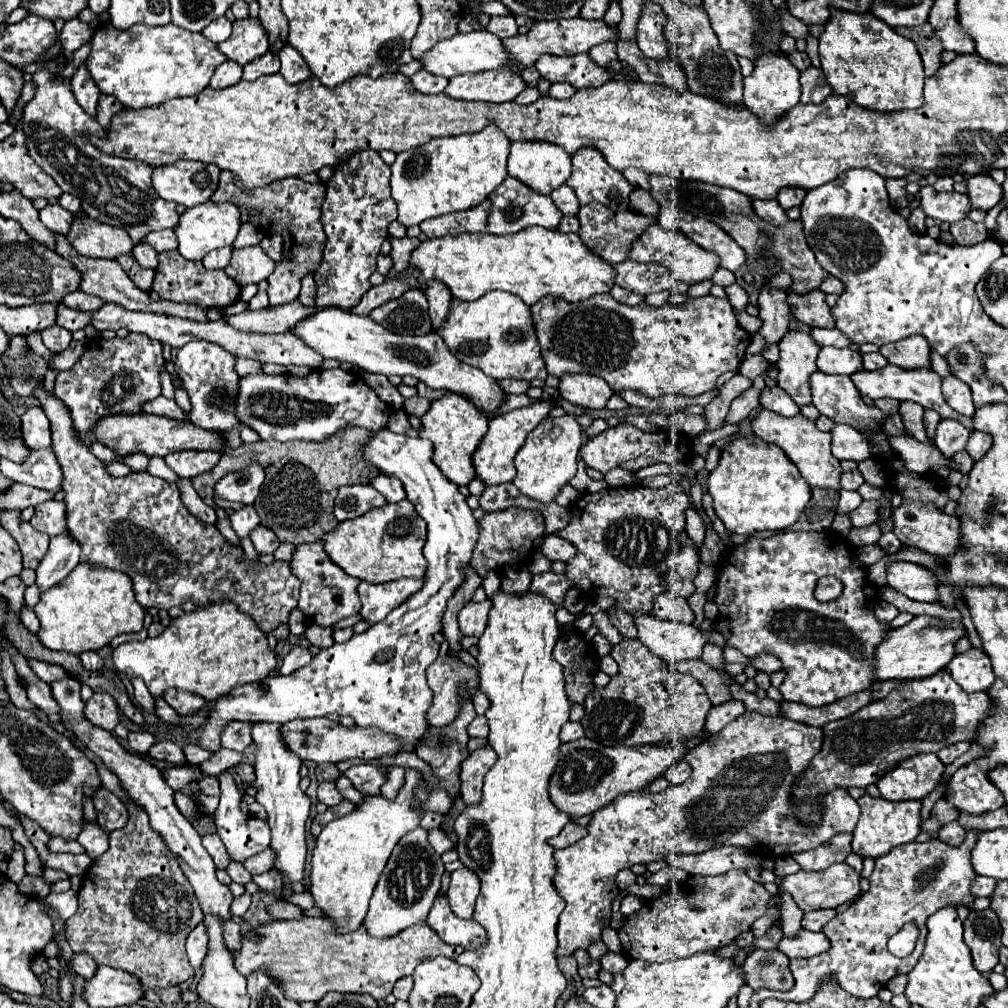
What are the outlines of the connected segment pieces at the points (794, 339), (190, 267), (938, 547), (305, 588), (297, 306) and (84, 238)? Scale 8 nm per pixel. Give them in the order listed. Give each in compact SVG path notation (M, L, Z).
M790 330L780 344L778 386L786 390L798 406L810 404L810 374L816 372L816 356L820 346L816 340L798 330Z
M178 250L160 254L160 264L156 268L152 290L158 292L164 300L188 302L188 304L196 304L204 310L226 308L226 306L234 304L240 296L240 286L234 280L230 280L224 270L206 270L200 260L198 262L196 260L184 260Z
M902 502L902 506L892 512L892 520L894 520L894 534L902 544L916 546L920 550L926 550L942 558L952 556L954 552L958 552L958 548L962 548L962 530L960 530L958 518L940 512L934 504Z
M322 542L298 546L290 564L292 564L292 572L302 580L298 606L316 624L334 626L338 620L358 614L358 610L360 610L360 600L358 600L358 592L356 592L358 580L352 576L346 576L338 566L334 566L328 560L326 552L322 550Z
M294 300L292 304L284 304L284 306L274 306L274 308L264 308L260 312L252 312L246 310L242 314L236 316L224 316L224 320L228 324L232 324L238 330L246 330L246 332L290 332L290 328L294 328L294 324L298 324L298 320L304 320L306 316L310 316L310 312L320 312L322 308L318 306L302 306L298 300Z
M74 216L66 238L78 254L88 258L114 260L118 254L132 252L130 236L122 228L102 224L88 216Z

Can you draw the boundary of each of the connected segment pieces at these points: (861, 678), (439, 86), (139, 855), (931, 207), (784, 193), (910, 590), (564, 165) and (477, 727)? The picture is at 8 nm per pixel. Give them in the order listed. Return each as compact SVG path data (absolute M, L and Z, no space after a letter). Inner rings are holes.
M778 532L760 542L760 548L750 548L750 538L746 544L734 546L718 564L720 578L716 578L718 618L714 628L724 636L726 644L740 650L746 658L758 654L772 654L780 658L786 680L782 682L784 700L800 702L806 706L824 706L842 696L870 690L874 684L874 648L878 640L886 636L890 624L878 622L874 616L874 604L878 600L878 588L868 582L866 566L854 558L856 552L848 542L840 542L826 532ZM834 574L842 580L844 590L832 602L818 602L814 598L814 588L818 578Z
M416 72L412 78L412 84L418 92L422 94L440 94L444 92L446 84L448 84L448 78L444 76L434 76L434 74L428 74L428 72Z
M48 722L56 731L67 736L73 744L79 748L98 768L102 786L114 794L120 796L120 800L130 810L130 820L124 828L110 832L110 848L104 852L98 862L94 860L92 866L86 870L82 878L82 888L78 890L78 912L66 920L66 940L74 952L86 952L90 954L96 964L104 964L110 968L124 970L132 976L136 976L142 986L146 988L166 988L166 986L180 985L194 976L194 969L188 964L186 958L186 938L192 932L194 926L202 922L202 910L198 908L198 900L194 896L194 890L190 888L190 882L186 880L184 872L178 868L178 860L170 856L170 850L166 848L166 842L154 828L150 828L148 816L142 808L136 808L122 792L118 778L102 766L98 756L94 752L88 752L69 731L62 722Z
M932 186L920 190L920 206L928 218L936 218L948 224L964 220L972 210L970 198L958 192L936 192Z
M788 186L788 188L782 188L782 190L778 192L776 200L780 202L780 206L782 206L784 210L788 210L788 208L792 208L792 206L800 206L802 200L804 200L804 196L806 196L806 190L802 190L802 188L798 188L798 186Z
M894 562L888 566L888 584L910 600L938 602L938 580L924 566L912 562Z
M510 142L508 174L540 194L560 188L572 174L570 154L550 142Z
M476 716L470 724L468 724L468 736L474 738L474 736L480 736L480 738L486 738L488 736L488 722L484 716Z

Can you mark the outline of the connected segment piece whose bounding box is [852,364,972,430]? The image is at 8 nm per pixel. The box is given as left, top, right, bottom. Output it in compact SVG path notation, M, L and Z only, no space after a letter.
M886 364L884 368L880 370L874 370L874 372L868 372L868 370L860 370L856 374L852 374L852 382L856 384L858 392L860 394L866 394L870 396L872 400L876 398L896 398L896 400L912 400L912 402L918 402L920 406L924 408L932 408L936 410L942 418L954 418L954 420L960 420L968 430L972 430L972 418L968 416L962 416L958 412L954 412L946 400L942 398L942 392L940 392L940 384L942 384L942 378L932 370L932 368L916 368L916 370L904 370L904 368L898 368L898 366L892 366L892 364Z

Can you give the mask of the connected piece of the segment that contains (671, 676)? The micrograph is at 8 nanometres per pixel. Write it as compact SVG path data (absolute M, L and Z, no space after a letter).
M624 640L612 648L610 656L620 668L606 688L596 688L586 698L586 716L582 718L586 738L606 746L658 746L662 742L684 742L702 732L712 704L698 680L674 672L668 662L650 654L640 640Z

